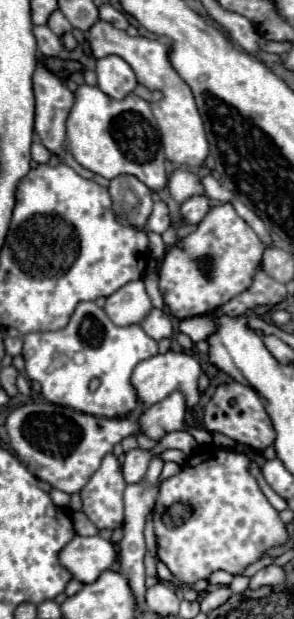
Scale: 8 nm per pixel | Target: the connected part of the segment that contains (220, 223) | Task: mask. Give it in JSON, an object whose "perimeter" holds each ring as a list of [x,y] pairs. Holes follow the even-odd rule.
{"perimeter":[[[232,204],[210,208],[206,218],[198,224],[196,232],[188,234],[178,246],[170,248],[158,268],[158,288],[164,294],[166,306],[180,320],[202,316],[214,308],[220,308],[250,286],[256,266],[262,260],[264,248],[264,242],[260,242],[256,232],[234,212]],[[202,258],[212,260],[210,280],[198,268],[198,260]]]}

